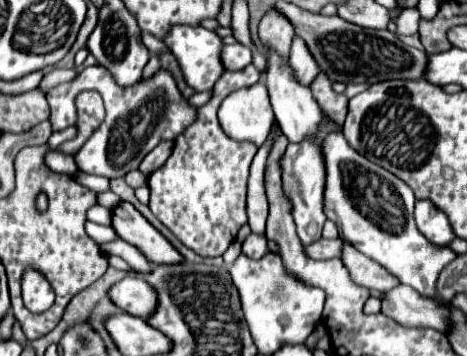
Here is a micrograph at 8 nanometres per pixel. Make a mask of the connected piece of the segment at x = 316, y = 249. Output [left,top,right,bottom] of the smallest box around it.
[305,239,343,259]

